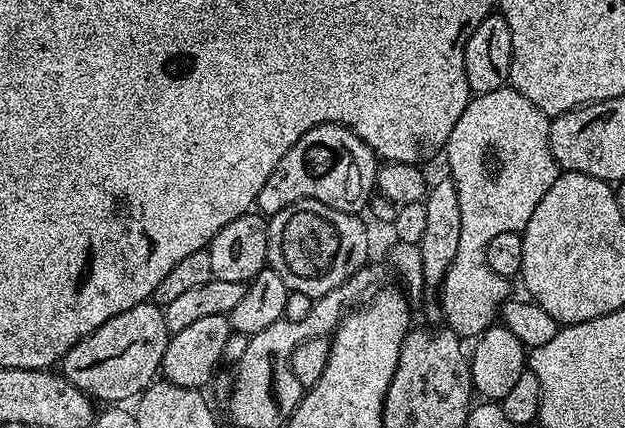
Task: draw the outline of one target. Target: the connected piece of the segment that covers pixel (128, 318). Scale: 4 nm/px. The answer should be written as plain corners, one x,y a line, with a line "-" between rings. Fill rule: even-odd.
152,300
131,307
131,311
123,311
115,315
115,319
107,319
103,327
87,334
71,351
67,351
59,362
59,372
72,385
79,387
97,403
125,403
128,397
136,398
138,394
149,388
158,376
163,363
163,351
167,351
170,331
165,322
165,311
162,306
153,304

